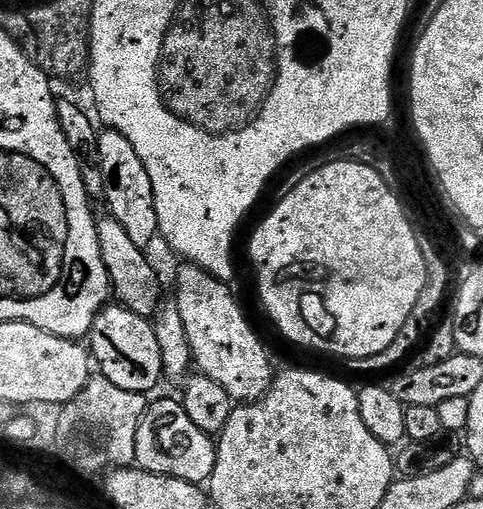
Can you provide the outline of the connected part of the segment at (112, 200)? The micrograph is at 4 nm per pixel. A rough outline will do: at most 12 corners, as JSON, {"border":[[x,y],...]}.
{"border":[[126,135],[97,139],[102,201],[134,247],[160,237],[154,183]]}

